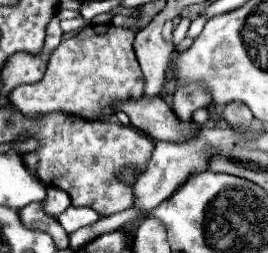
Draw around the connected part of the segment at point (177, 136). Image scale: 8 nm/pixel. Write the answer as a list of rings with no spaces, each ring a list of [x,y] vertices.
[[[142,97],[136,101],[120,103],[116,105],[116,111],[124,111],[136,129],[150,135],[156,141],[184,143],[196,139],[200,133],[200,127],[192,125],[192,121],[180,121],[162,97]]]

